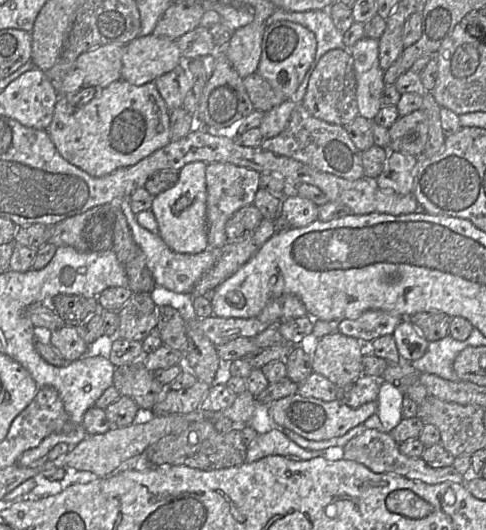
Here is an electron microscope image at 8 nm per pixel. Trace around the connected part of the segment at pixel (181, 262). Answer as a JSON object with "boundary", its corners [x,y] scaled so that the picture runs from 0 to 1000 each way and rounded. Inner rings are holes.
{"boundary":[[[267,370],[241,381],[265,425],[272,447],[298,481],[300,500],[321,540],[366,555],[389,555],[409,526],[447,494],[453,470],[424,470],[405,479],[379,479],[354,474],[325,442],[315,442],[286,425],[267,387]]]}

